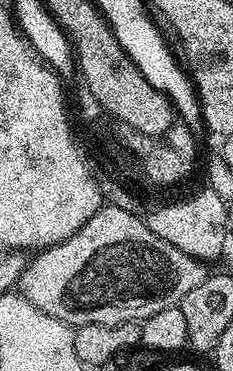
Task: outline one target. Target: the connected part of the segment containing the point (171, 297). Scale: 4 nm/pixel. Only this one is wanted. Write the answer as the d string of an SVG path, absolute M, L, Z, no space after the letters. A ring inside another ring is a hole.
M103 203L88 222L74 236L64 242L41 249L35 260L27 263L20 274L16 288L24 299L32 301L37 308L43 308L49 316L63 324L81 326L84 324L133 324L147 320L160 310L181 305L183 298L208 275L207 265L194 260L184 250L176 250L164 242L152 230L148 230L145 219L139 214L120 210L119 206Z

